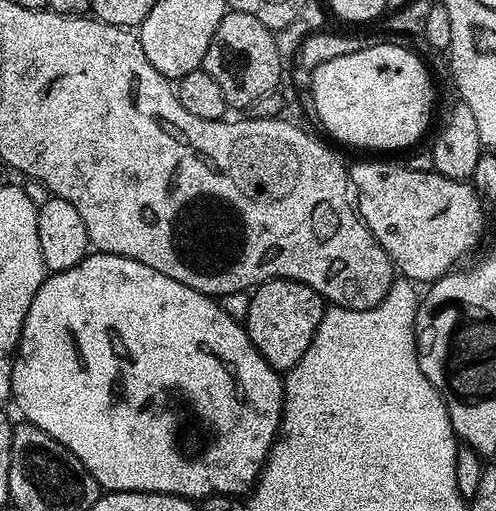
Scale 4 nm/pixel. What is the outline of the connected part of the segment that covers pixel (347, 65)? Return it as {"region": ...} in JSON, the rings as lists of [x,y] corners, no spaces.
{"region":[[[375,43],[311,68],[312,103],[321,125],[338,142],[396,151],[423,137],[432,119],[432,79],[414,52],[396,43]]]}

